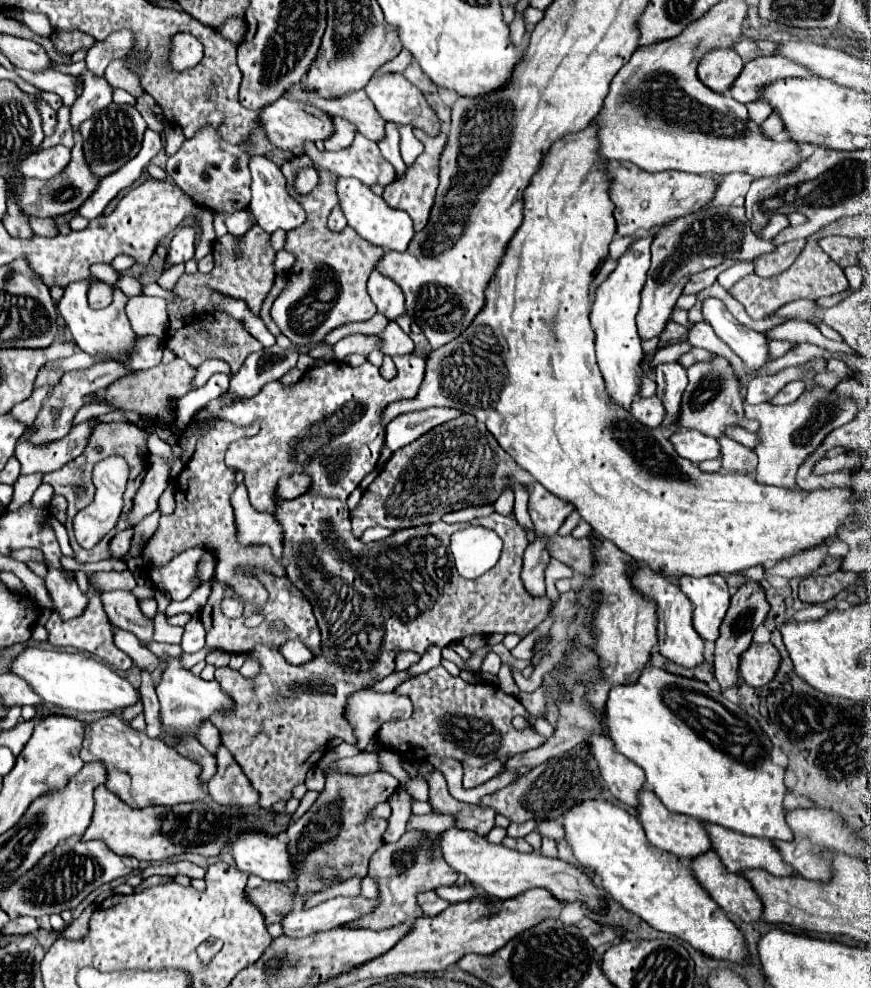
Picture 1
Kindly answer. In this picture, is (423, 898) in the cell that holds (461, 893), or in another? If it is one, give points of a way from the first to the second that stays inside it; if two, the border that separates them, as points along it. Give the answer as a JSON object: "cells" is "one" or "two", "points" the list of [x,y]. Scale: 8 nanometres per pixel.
{"cells":"two","points":[[435,891],[436,894],[440,896],[440,898],[447,900],[449,904]]}

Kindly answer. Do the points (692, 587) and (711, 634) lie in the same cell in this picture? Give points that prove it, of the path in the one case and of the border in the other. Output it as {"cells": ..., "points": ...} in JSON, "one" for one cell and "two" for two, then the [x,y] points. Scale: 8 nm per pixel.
{"cells":"one","points":[[708,609]]}

